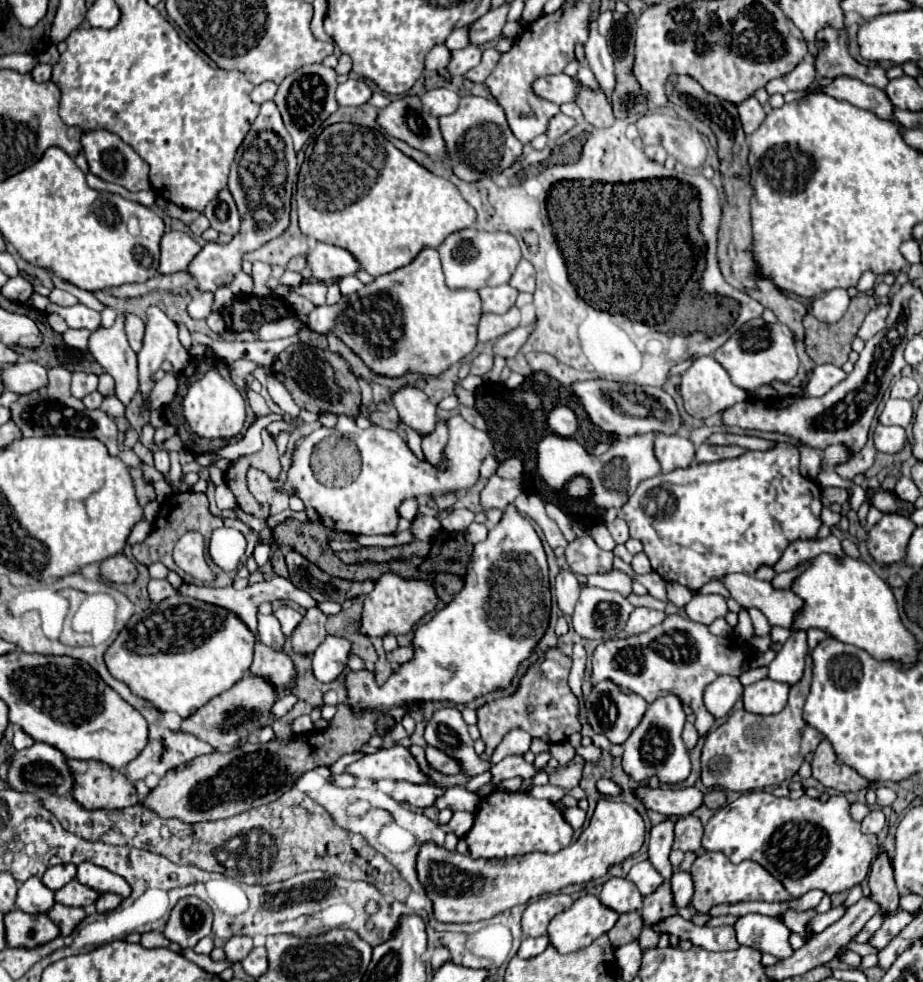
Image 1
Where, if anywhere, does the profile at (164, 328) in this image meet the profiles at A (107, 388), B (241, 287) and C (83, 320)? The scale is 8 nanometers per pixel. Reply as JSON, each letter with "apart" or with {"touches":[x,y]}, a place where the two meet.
{"A":"apart","B":"apart","C":"apart"}

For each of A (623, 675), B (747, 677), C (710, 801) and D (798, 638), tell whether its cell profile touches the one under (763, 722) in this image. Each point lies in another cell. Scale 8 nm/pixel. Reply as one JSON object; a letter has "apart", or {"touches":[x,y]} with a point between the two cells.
{"A":{"touches":[710,730]},"B":"apart","C":{"touches":[720,788]},"D":{"touches":[803,671]}}

